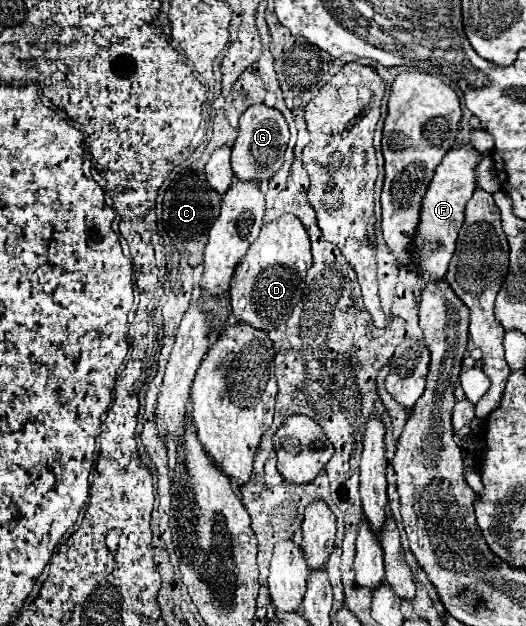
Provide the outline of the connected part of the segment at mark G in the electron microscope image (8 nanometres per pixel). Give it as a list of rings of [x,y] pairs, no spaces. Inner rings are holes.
[[[254,104],[250,106],[242,116],[240,116],[240,128],[238,128],[238,138],[232,146],[232,172],[238,180],[258,180],[258,182],[266,182],[272,180],[274,174],[280,170],[280,166],[284,164],[284,152],[288,146],[288,124],[282,116],[282,112],[278,112],[276,108],[268,108],[266,104]]]

